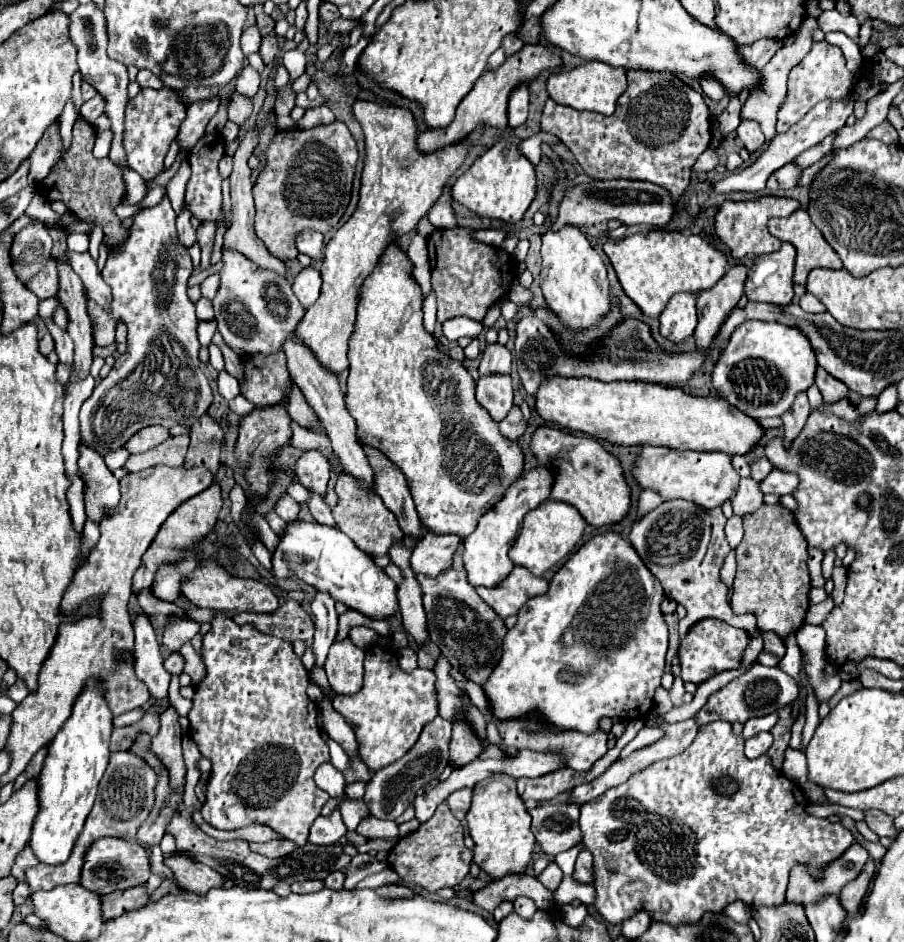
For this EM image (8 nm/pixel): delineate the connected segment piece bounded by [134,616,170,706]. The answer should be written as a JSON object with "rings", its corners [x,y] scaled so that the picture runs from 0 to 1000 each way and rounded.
{"rings":[[[153,654],[148,658],[148,671],[150,671],[150,688],[148,688],[150,718],[164,728],[168,741],[181,749],[186,743],[188,715],[179,707],[177,686],[162,654]]]}

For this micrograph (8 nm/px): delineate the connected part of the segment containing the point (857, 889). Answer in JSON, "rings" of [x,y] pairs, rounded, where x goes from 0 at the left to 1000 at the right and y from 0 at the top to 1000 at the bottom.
{"rings":[[[960,913],[956,924],[951,926],[951,930],[947,934],[942,934],[942,938],[936,938],[929,947],[929,960],[936,968],[949,968],[951,960],[956,955],[956,951],[960,949],[961,938],[965,935],[965,928],[967,928],[969,919],[967,913]]]}

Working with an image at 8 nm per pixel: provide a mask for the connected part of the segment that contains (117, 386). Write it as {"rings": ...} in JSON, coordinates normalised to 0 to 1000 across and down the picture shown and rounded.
{"rings":[[[181,208],[179,214],[177,214],[175,219],[155,223],[155,225],[148,229],[148,238],[146,238],[146,242],[144,242],[144,251],[142,251],[139,259],[133,261],[131,265],[122,268],[119,278],[117,278],[117,282],[115,282],[115,287],[113,287],[115,299],[124,306],[124,329],[113,327],[101,317],[96,320],[96,331],[100,340],[102,340],[102,361],[104,361],[104,367],[122,367],[122,365],[126,365],[126,352],[128,352],[128,346],[131,346],[131,344],[139,344],[139,348],[142,348],[142,363],[139,363],[139,376],[137,376],[137,380],[133,378],[131,386],[124,389],[122,397],[104,412],[102,420],[91,429],[91,435],[88,435],[88,463],[91,463],[91,469],[93,469],[93,473],[106,478],[108,482],[117,482],[117,480],[122,480],[122,478],[135,476],[135,473],[139,471],[142,463],[150,461],[153,456],[157,456],[157,454],[162,454],[162,452],[175,450],[175,452],[181,452],[181,454],[190,454],[190,452],[199,450],[199,452],[208,452],[208,454],[210,454],[210,452],[230,435],[230,431],[235,429],[235,414],[232,414],[230,403],[228,403],[226,395],[221,393],[221,384],[219,384],[219,369],[221,369],[221,363],[219,363],[219,357],[217,357],[219,340],[217,340],[217,333],[215,333],[215,323],[210,321],[210,316],[208,316],[208,312],[206,312],[208,295],[210,295],[210,291],[212,291],[212,276],[210,276],[208,265],[197,257],[192,236],[195,236],[195,227],[192,227],[192,223],[190,223],[190,219],[188,219],[186,208]]]}

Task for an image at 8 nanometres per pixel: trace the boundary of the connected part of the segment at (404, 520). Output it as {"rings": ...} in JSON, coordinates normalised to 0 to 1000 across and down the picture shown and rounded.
{"rings":[[[403,476],[409,495],[416,503],[416,520],[420,529],[425,531],[425,537],[431,539],[431,544],[442,552],[442,561],[447,561],[447,569],[456,573],[467,571],[465,552],[454,527],[454,520],[449,516],[449,507],[445,501],[431,493],[416,476]]]}

